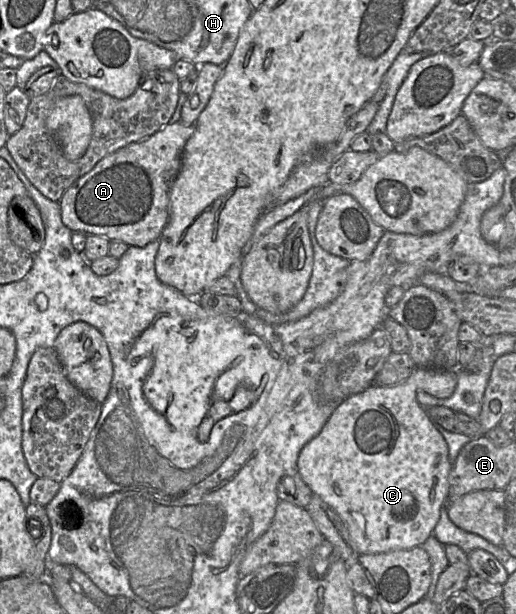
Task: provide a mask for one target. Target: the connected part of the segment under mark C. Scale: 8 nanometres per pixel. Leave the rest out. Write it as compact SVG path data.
M416 368L411 375L402 383L391 386L379 386L373 384L365 391L352 395L343 400L329 417L320 433L309 441L300 451L297 459L297 472L311 489L313 494L318 495L328 504L343 520L348 530L353 549L360 555L385 553L394 550L411 549L422 546L425 541L433 535L442 508L446 508L449 491L449 474L452 463L449 460L448 445L442 434L435 427L432 419L417 401L417 391L423 390L436 398L449 398L455 391L457 385L456 369L426 369Z

